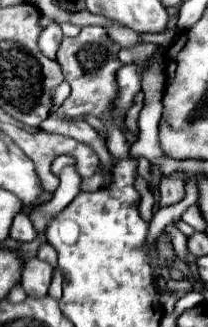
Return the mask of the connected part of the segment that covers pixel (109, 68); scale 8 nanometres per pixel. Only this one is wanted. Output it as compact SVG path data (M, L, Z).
M99 25L83 27L77 37L63 37L61 47L57 51L57 61L63 69L65 81L71 85L71 95L59 107L59 115L65 119L79 119L85 113L93 113L95 117L103 119L109 111L109 103L117 93L115 73L121 67L117 59L117 51L121 47L115 41L107 39L107 31Z

